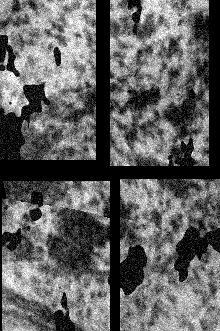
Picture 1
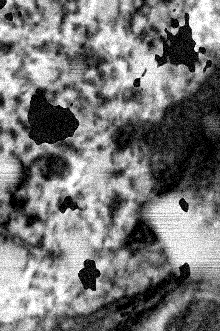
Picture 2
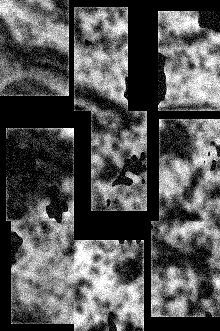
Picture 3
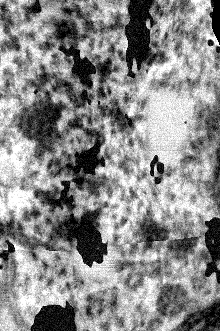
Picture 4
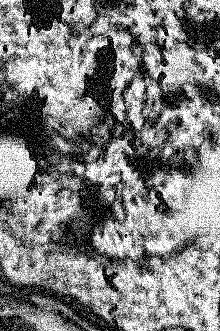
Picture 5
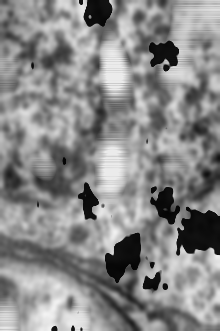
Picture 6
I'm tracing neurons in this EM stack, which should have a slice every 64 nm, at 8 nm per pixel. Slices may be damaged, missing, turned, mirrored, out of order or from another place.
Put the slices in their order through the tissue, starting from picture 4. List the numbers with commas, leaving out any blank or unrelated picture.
4, 6, 1, 5, 3, 2

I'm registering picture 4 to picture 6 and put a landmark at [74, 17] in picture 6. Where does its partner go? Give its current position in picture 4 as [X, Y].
[108, 83]

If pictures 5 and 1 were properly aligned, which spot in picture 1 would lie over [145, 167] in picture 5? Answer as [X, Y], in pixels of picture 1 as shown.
[180, 187]

